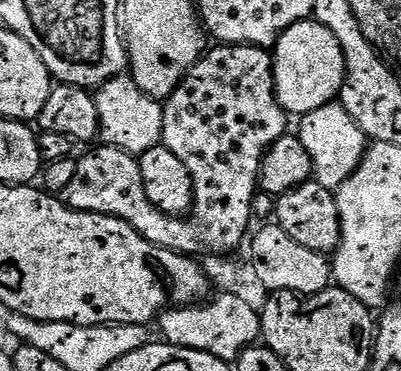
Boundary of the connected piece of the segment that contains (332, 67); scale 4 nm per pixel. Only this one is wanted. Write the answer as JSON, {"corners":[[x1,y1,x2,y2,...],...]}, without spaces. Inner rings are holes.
{"corners":[[315,18,303,19,301,23,295,23,282,32,276,40,272,72,276,78,276,96,284,112,292,117,303,117,333,102,344,88,344,50,338,37,334,37,326,25]]}

